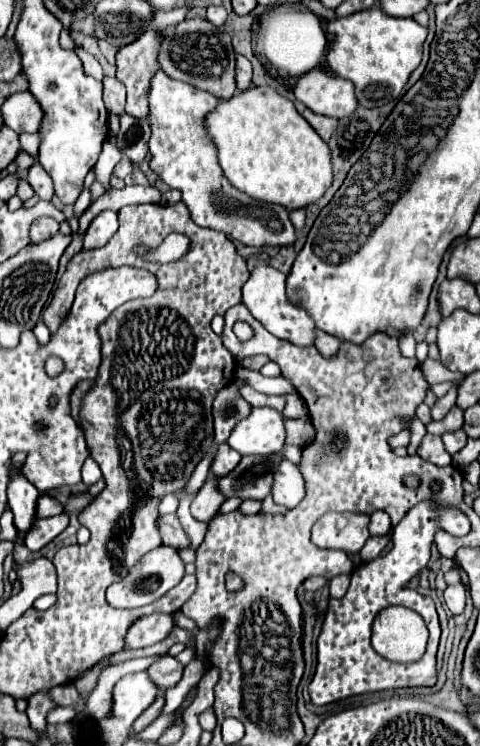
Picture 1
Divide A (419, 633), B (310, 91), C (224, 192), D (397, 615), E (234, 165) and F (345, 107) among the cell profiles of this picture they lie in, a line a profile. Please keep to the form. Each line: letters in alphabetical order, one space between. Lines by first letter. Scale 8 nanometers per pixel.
A D
B F
C
E

